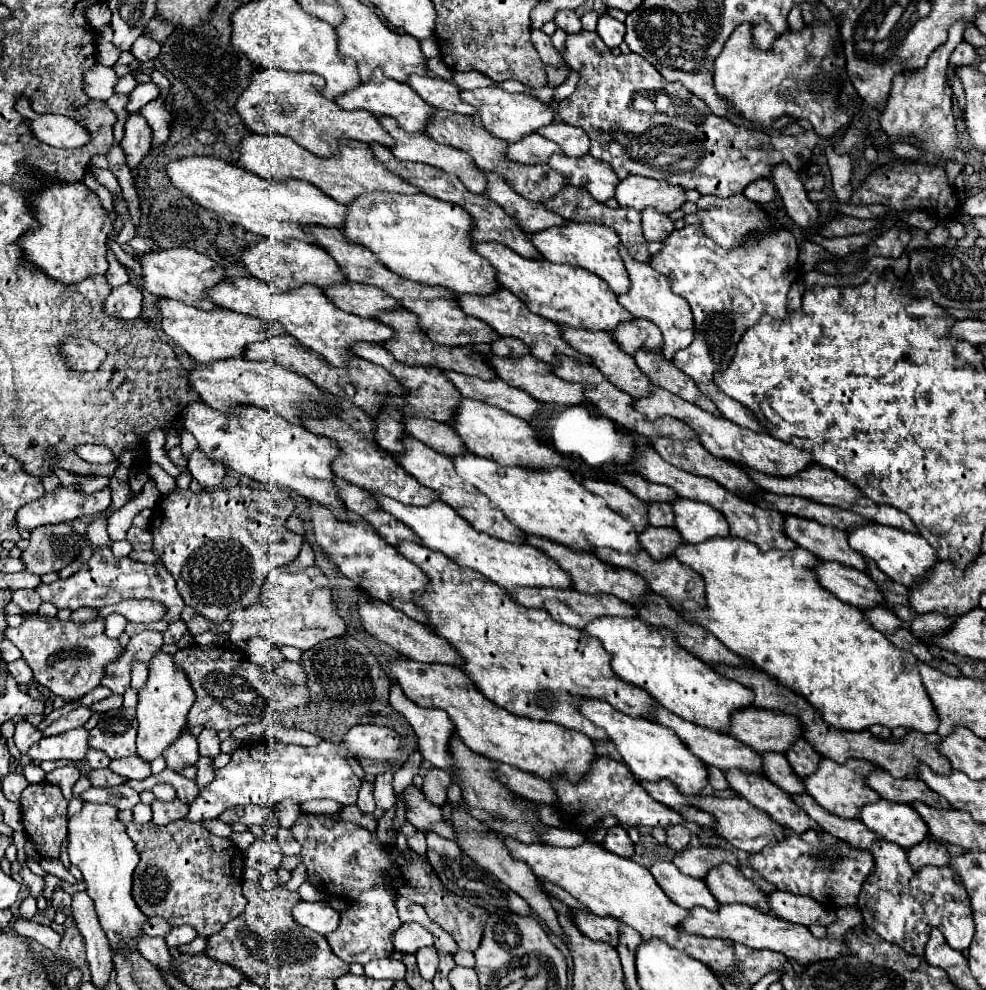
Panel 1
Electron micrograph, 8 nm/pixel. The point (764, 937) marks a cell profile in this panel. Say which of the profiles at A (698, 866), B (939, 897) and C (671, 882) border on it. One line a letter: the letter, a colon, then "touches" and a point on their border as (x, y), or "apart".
A: apart
B: touches (860, 912)
C: touches (705, 907)

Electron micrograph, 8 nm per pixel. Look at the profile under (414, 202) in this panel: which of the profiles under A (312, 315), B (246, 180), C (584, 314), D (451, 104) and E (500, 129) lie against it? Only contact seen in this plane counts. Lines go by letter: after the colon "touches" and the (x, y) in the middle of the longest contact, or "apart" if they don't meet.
A: apart
B: touches (345, 216)
C: touches (487, 261)
D: apart
E: apart

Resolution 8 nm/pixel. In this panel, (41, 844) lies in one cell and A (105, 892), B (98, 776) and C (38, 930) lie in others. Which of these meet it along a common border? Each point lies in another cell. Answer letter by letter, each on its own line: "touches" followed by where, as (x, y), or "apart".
A: touches (66, 828)
B: apart
C: apart

